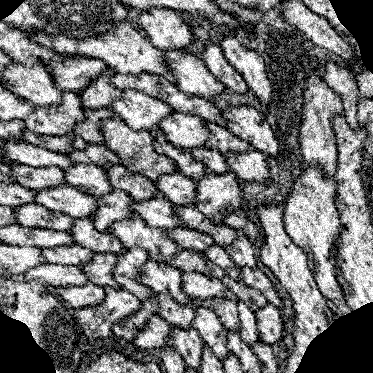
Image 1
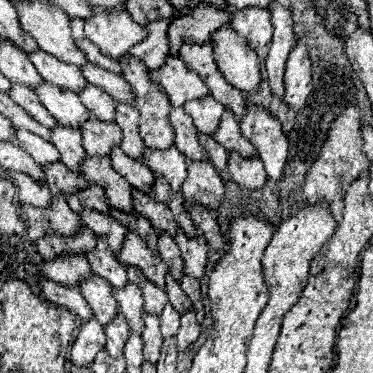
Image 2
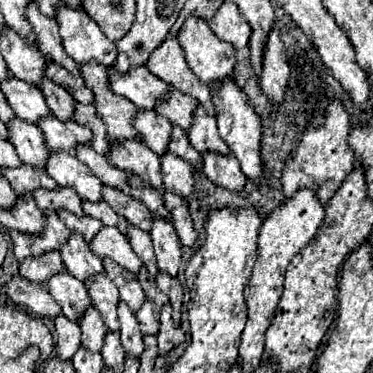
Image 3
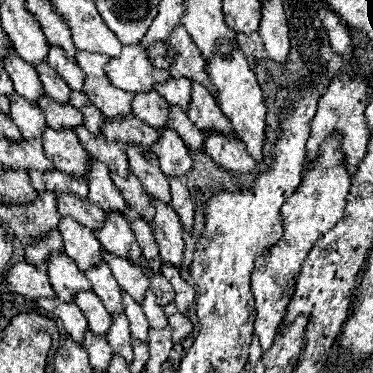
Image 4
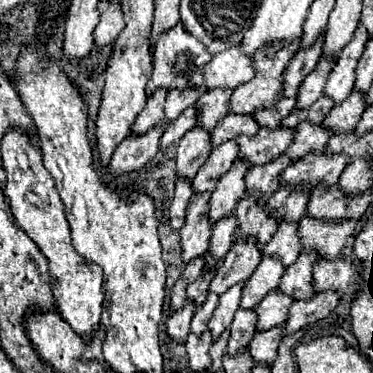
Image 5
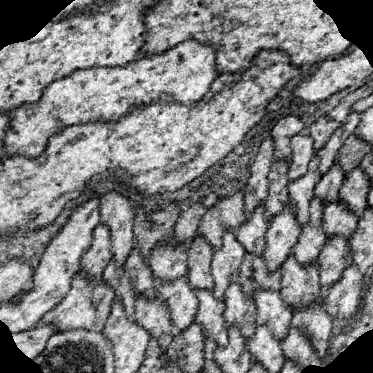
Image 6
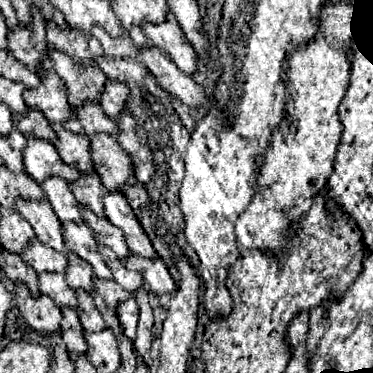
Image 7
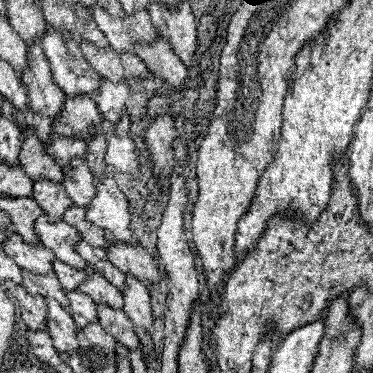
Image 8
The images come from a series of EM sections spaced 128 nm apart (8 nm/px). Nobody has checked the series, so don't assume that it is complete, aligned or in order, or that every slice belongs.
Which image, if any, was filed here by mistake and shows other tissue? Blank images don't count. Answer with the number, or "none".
none

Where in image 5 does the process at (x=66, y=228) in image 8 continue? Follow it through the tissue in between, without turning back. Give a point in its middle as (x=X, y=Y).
(x=221, y=320)

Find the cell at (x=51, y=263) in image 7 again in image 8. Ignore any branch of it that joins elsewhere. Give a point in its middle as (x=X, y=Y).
(x=37, y=260)

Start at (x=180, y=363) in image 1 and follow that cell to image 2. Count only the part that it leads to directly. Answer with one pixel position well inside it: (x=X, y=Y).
(x=63, y=296)

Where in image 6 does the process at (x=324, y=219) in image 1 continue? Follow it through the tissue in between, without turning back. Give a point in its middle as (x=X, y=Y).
(x=184, y=72)

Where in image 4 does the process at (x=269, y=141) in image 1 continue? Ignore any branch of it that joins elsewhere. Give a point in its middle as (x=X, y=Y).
(x=240, y=97)

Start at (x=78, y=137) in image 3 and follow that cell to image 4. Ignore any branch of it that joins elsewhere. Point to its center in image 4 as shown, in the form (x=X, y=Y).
(x=59, y=117)

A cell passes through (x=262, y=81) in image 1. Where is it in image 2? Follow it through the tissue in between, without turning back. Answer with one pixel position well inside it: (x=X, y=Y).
(x=298, y=75)

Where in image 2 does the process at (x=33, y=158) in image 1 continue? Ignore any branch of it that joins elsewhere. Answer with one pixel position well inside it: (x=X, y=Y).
(x=39, y=17)

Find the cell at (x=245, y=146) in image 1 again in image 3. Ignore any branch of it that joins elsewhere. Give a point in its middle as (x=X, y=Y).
(x=204, y=136)

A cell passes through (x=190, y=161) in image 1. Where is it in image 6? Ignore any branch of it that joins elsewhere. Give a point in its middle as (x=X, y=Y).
(x=153, y=314)

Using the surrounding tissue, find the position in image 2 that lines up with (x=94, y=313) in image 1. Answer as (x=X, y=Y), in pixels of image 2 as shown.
(x=45, y=231)

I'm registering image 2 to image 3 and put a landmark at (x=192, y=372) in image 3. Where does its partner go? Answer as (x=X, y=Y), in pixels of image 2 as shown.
(x=208, y=358)

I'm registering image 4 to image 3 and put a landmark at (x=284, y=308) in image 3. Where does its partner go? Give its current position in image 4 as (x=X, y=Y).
(x=293, y=309)

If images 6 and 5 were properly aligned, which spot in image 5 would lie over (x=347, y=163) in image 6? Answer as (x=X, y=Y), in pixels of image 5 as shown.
(x=249, y=339)

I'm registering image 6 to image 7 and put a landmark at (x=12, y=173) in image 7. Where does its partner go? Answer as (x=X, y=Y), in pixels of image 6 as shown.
(x=288, y=321)

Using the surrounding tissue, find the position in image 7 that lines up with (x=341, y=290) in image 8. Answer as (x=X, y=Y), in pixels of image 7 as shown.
(x=331, y=266)

